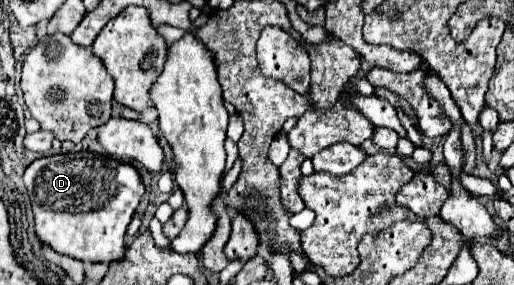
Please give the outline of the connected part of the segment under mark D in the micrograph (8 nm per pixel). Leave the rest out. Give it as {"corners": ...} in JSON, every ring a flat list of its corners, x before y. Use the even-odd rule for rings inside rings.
{"corners":[[73,152,73,154,55,154,55,156,47,156,47,158,39,158,35,162,31,162,25,170,25,186,27,186,27,192,29,192,29,198,31,198,31,206,33,206,33,216,35,216,35,234,37,238,41,240,41,244,47,244,51,246,53,250,57,250,59,254,65,254,65,256,71,256,71,258,77,258,81,262,113,262,113,260,121,260,123,254,125,254,125,230,131,222,131,216,141,200,141,192,145,192,145,186,141,186,141,178,139,178,139,172,131,166,131,164,123,164,123,162,115,162,113,158,109,156,103,156,103,154,95,154,95,152]]}

